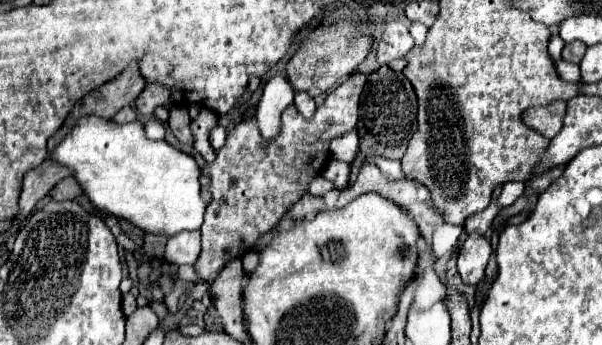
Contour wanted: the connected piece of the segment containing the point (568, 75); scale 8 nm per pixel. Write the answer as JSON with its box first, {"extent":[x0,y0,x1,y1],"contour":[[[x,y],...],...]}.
{"extent":[554,59,580,83],"contour":[[[560,59],[560,61],[556,61],[554,65],[556,65],[558,75],[560,75],[564,81],[568,81],[568,83],[578,83],[578,81],[580,81],[580,69],[578,69],[576,63],[570,63],[570,61]]]}

